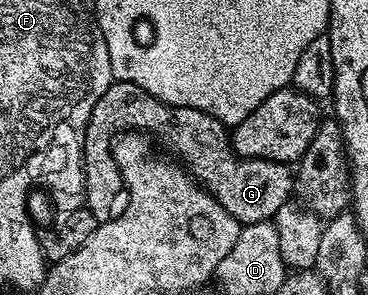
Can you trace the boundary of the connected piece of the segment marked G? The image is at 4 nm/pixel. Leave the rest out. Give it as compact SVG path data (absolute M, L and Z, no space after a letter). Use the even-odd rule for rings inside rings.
M114 81L106 93L98 97L84 134L84 153L90 153L92 175L82 175L82 197L90 197L86 206L90 213L94 213L97 224L118 217L128 204L128 201L116 201L114 197L118 181L124 181L124 178L120 169L114 169L116 162L112 156L112 140L121 132L160 128L165 145L173 151L171 154L184 170L242 225L275 220L278 209L293 198L294 171L289 164L269 159L243 159L232 148L229 128L210 117L210 113L202 113L202 109L171 107L138 85ZM98 189L104 189L100 197Z

